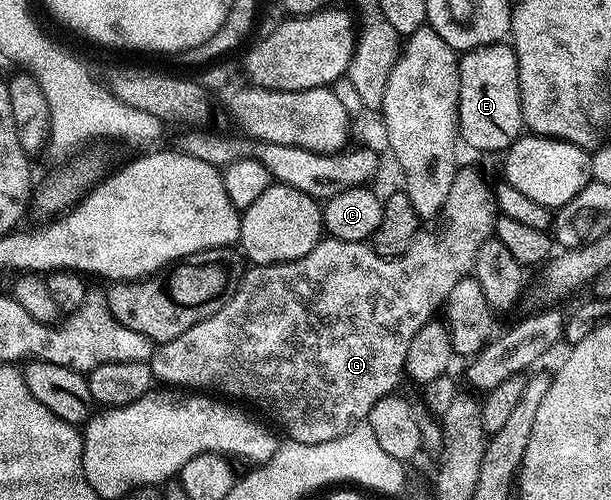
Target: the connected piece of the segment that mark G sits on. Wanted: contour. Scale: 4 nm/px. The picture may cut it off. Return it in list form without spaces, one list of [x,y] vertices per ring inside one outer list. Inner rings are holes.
[[[458,168],[455,179],[451,183],[451,191],[447,191],[447,199],[443,203],[441,212],[435,218],[437,226],[434,229],[422,228],[415,235],[411,247],[401,257],[381,257],[372,247],[372,244],[364,241],[344,241],[326,236],[307,255],[303,255],[294,261],[284,261],[274,265],[253,265],[246,268],[241,275],[241,282],[226,305],[219,307],[215,315],[195,323],[191,331],[183,331],[179,339],[160,342],[153,350],[153,375],[162,386],[176,387],[185,391],[208,391],[210,394],[220,394],[222,398],[233,403],[241,403],[245,400],[246,406],[256,403],[258,414],[266,413],[278,430],[285,432],[284,436],[291,441],[299,443],[327,443],[331,439],[339,439],[348,433],[355,423],[366,420],[369,412],[379,399],[392,394],[397,389],[396,385],[403,380],[402,373],[405,370],[408,348],[412,340],[418,335],[421,328],[433,318],[433,311],[444,306],[446,299],[451,295],[451,287],[459,283],[459,279],[470,276],[473,272],[475,255],[485,240],[494,236],[495,226],[499,210],[495,196],[494,186],[485,182],[485,177],[477,169]]]

